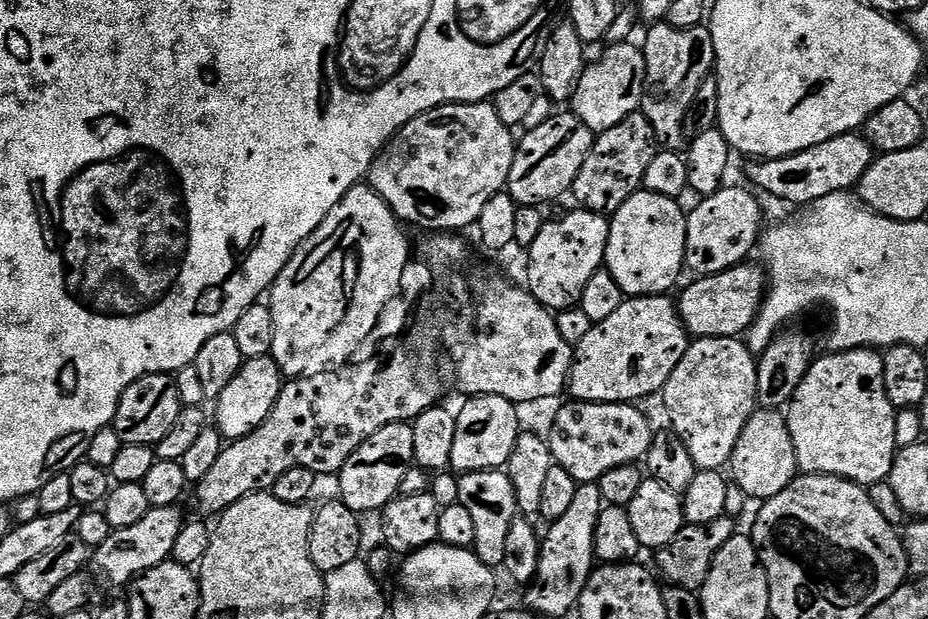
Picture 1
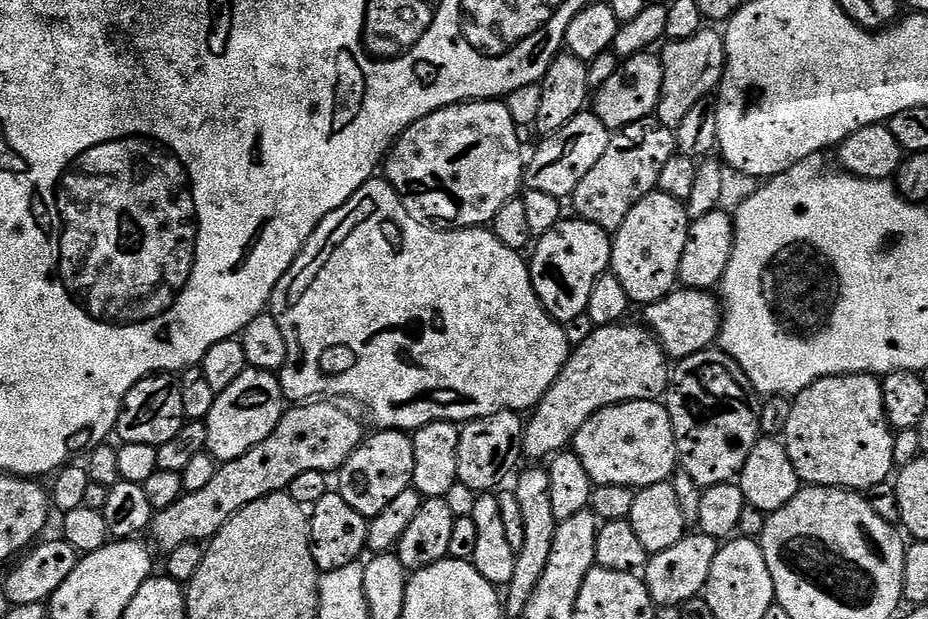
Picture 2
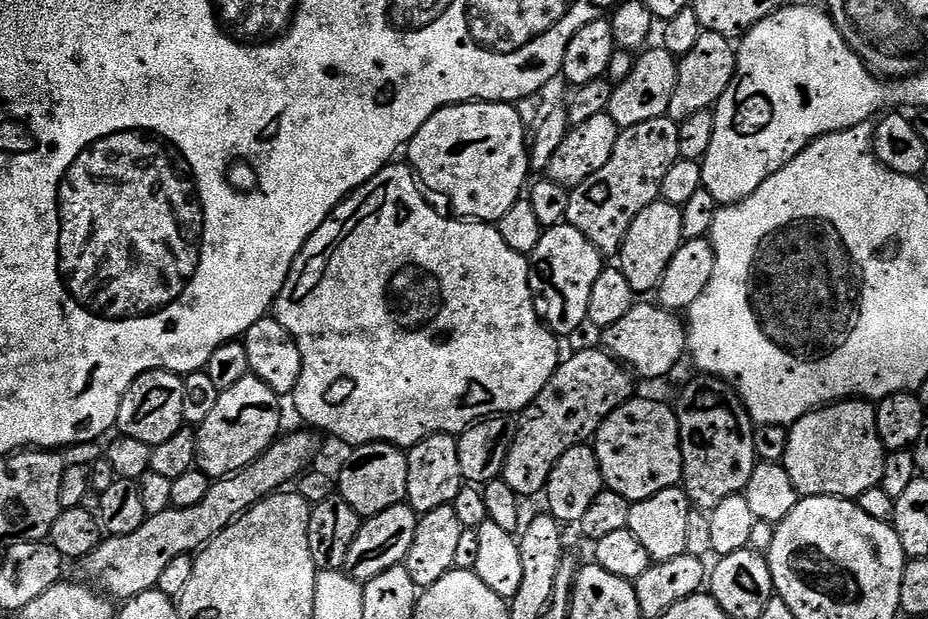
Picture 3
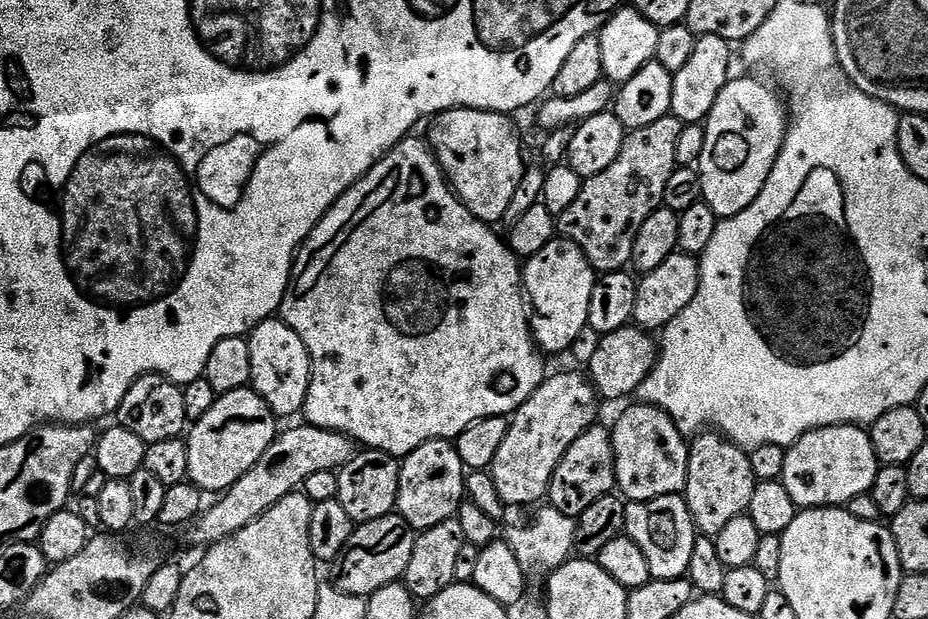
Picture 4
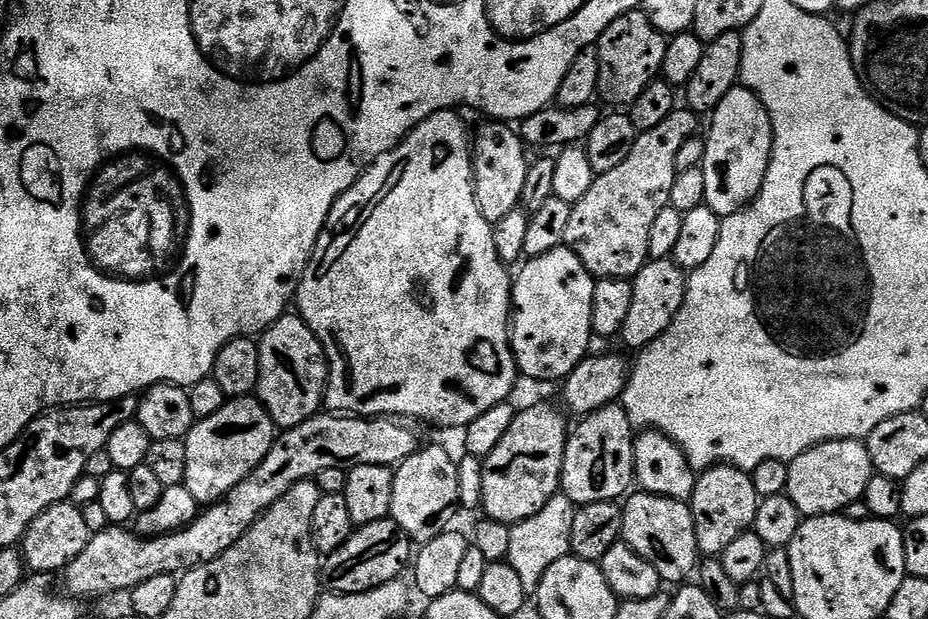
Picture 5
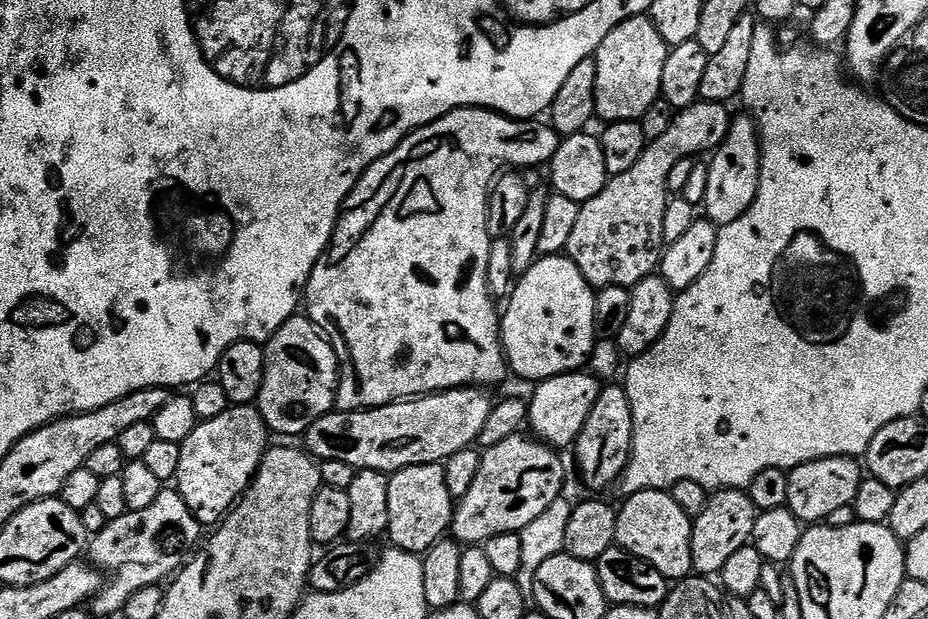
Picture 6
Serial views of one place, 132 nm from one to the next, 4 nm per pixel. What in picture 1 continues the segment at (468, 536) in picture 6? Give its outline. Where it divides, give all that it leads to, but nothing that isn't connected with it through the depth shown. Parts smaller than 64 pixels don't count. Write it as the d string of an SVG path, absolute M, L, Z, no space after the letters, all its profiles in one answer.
M671 295L625 298L610 318L602 318L602 322L593 324L590 334L574 345L567 395L582 404L630 404L641 402L655 392L656 395L663 393L670 374L674 374L674 366L682 362L682 354L686 354L689 343L688 329L680 321L677 301Z

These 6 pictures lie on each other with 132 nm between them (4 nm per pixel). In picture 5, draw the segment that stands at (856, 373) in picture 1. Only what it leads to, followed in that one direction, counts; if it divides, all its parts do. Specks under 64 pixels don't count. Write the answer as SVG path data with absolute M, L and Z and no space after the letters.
M827 440L794 458L788 464L788 491L786 493L798 506L801 517L831 516L843 513L844 508L856 501L863 501L864 491L874 474L872 459L864 440Z

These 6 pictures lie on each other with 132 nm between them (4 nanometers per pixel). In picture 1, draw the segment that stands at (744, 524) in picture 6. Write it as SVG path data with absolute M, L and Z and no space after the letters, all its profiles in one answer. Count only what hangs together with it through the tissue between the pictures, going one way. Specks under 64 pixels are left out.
M701 336L689 343L686 354L682 354L682 362L674 366L674 374L666 382L662 399L668 411L671 431L686 442L686 450L690 450L690 458L694 458L697 469L714 472L723 469L734 454L734 446L738 446L738 438L742 438L742 430L746 430L746 422L758 411L758 370L757 357L748 349L743 339L735 336Z

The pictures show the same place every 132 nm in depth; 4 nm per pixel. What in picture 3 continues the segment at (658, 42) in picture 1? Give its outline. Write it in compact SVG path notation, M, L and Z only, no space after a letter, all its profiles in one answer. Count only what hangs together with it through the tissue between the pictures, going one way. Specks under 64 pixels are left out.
M701 31L694 50L690 50L690 54L679 57L676 66L678 82L670 98L667 116L679 122L690 118L690 114L698 114L698 110L715 109L716 103L722 98L722 94L726 94L736 73L737 51L737 45L729 37Z

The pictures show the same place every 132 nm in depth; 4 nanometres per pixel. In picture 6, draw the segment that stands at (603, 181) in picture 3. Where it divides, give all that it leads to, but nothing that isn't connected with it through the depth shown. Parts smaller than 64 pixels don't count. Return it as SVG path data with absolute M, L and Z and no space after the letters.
M702 99L688 108L679 109L674 122L670 122L669 128L658 138L648 141L642 158L638 158L638 162L634 162L630 170L611 177L602 191L580 205L578 222L570 233L566 254L572 259L574 266L582 270L586 282L592 285L593 289L622 286L631 290L638 282L642 282L642 278L653 275L659 269L660 258L666 247L663 240L663 215L670 199L670 170L674 170L674 165L678 162L699 157L699 152L711 154L720 147L734 119L733 113L728 113L728 110L728 104L715 104Z

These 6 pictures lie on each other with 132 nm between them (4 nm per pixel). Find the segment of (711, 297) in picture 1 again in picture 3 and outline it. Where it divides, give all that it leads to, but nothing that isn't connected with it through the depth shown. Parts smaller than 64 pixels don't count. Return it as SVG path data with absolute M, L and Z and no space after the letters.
M637 302L620 321L614 322L614 326L604 329L602 347L637 377L640 375L644 380L660 380L675 370L676 363L683 356L685 359L688 329L677 313L668 312L655 302Z

